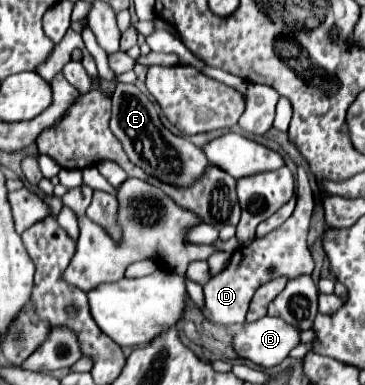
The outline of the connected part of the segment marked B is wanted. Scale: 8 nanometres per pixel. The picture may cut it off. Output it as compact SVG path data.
M271 315L255 323L245 323L243 331L235 333L233 337L233 347L239 357L249 359L261 367L279 365L299 343L301 331Z

